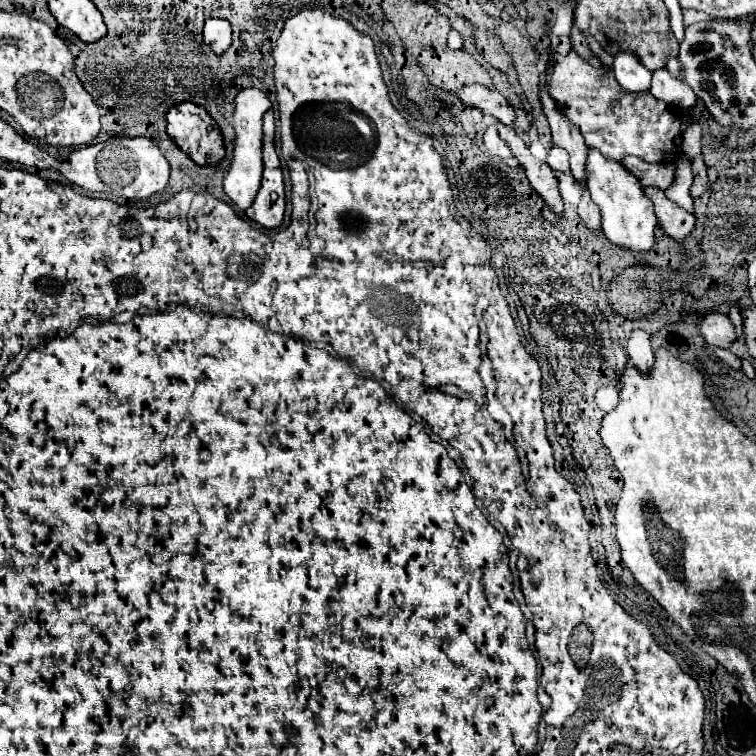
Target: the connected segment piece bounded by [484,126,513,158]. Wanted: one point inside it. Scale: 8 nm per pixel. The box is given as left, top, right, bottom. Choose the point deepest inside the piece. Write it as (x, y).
(491, 139)

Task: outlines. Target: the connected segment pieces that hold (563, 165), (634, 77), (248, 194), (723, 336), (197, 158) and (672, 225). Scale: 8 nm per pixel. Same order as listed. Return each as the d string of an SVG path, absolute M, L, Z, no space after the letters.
M552 146L550 148L550 154L548 154L546 162L556 172L570 172L570 156L560 146Z
M618 52L614 56L614 74L624 90L648 90L650 70L644 68L634 52Z
M242 88L236 96L236 110L234 110L234 132L236 132L236 146L234 158L230 164L228 174L224 176L224 192L230 200L240 208L246 210L252 206L254 196L258 194L260 180L262 180L262 116L272 106L266 92L258 88Z
M710 312L700 324L700 334L706 338L708 344L714 344L720 348L730 348L730 342L736 340L732 320L728 314L722 314L722 312Z
M180 102L170 108L170 112L166 114L166 120L168 120L166 132L196 164L216 166L222 162L222 158L226 156L226 146L224 146L220 126L214 122L214 118L202 106L196 106L192 102Z
M652 186L652 188L646 188L644 192L654 202L654 212L656 212L664 232L676 240L684 240L696 222L694 216L690 212L686 212L682 206L678 206L676 202L670 202L664 196L664 190L660 190L660 188Z

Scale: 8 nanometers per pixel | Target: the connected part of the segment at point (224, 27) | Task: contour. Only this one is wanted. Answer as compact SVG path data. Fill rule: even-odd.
M210 18L204 24L204 42L216 52L224 54L232 44L232 26L228 20Z

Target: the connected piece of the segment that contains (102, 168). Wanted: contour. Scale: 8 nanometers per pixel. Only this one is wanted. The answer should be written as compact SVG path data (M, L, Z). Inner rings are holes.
M110 138L100 144L92 144L84 148L84 156L72 158L70 162L74 172L84 182L72 182L90 192L104 192L104 194L118 194L128 200L144 200L152 194L160 192L168 184L170 164L160 152L160 148L150 138ZM100 172L100 176L98 176Z

